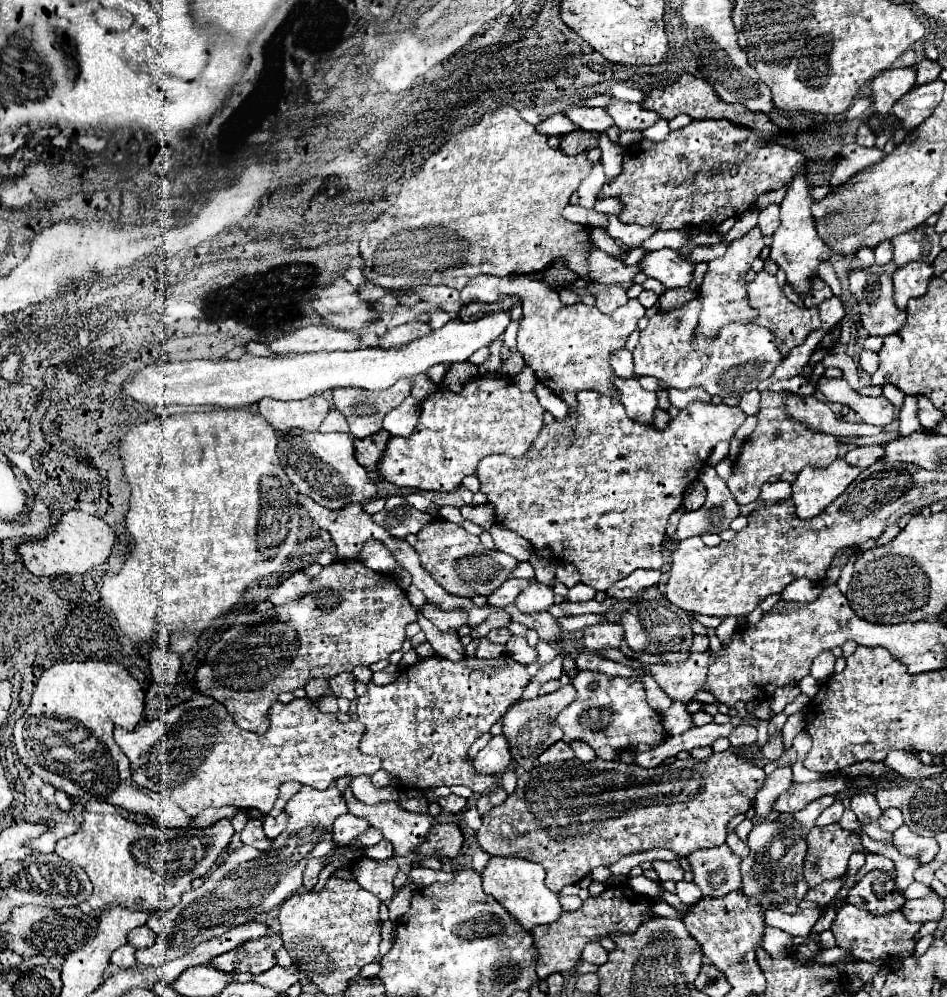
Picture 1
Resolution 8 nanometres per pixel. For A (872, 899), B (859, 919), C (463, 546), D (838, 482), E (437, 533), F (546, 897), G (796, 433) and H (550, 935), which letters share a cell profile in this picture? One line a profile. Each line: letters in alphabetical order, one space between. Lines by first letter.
A
B
C E
D
F
G
H

